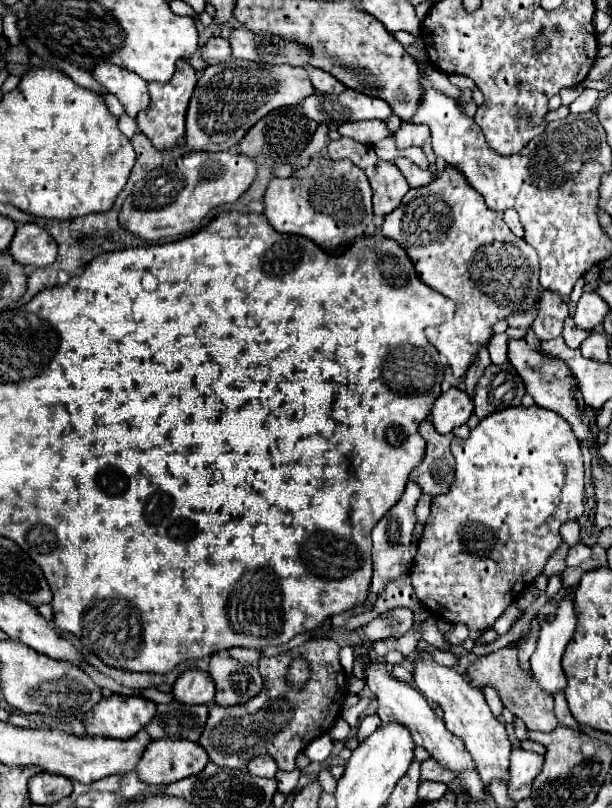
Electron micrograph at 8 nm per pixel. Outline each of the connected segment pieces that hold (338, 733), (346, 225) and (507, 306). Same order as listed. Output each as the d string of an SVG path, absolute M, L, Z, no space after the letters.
M339 718L336 721L336 727L332 727L330 735L336 739L336 741L346 741L348 735L350 735L350 725L344 719Z
M330 157L312 159L308 167L296 169L296 173L288 179L272 177L264 193L264 217L276 231L304 235L320 243L320 247L328 247L328 251L352 241L354 235L372 235L372 231L376 231L372 223L372 189L368 177L354 163L334 161Z
M446 167L428 187L410 189L404 195L400 207L396 207L384 219L382 235L396 239L408 251L416 273L426 285L430 285L438 293L444 293L456 303L454 319L438 327L428 327L426 337L438 349L438 353L446 357L458 383L464 381L464 373L472 365L478 351L492 339L494 323L506 321L514 311L524 313L538 307L542 287L538 283L540 263L536 251L508 229L508 225L502 221L502 213L486 207L484 199L476 191L472 191L468 183L464 183L464 177L454 167Z

